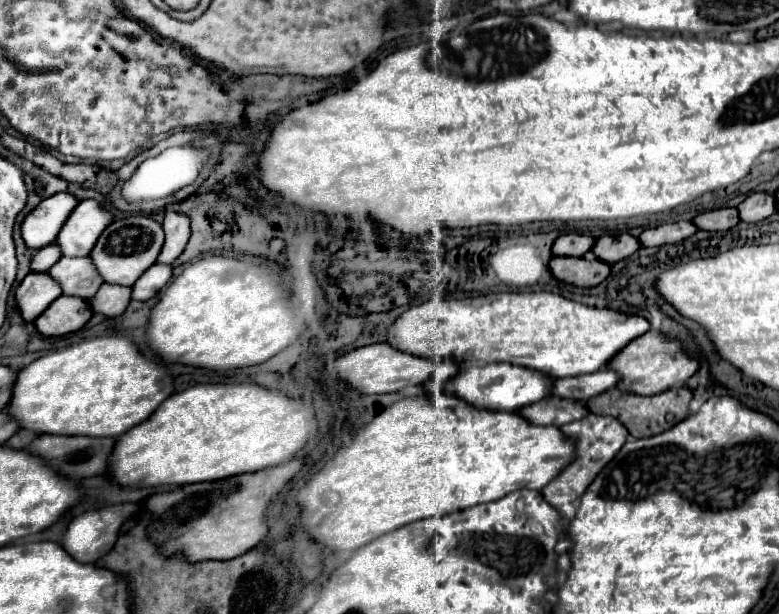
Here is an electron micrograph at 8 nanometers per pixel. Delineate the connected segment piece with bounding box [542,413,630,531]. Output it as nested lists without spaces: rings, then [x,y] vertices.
[[[586,415],[580,421],[562,425],[562,431],[566,435],[570,435],[572,439],[576,439],[576,459],[552,481],[542,489],[544,499],[552,505],[558,507],[559,513],[562,515],[562,521],[558,525],[560,531],[564,531],[566,524],[568,525],[576,515],[580,505],[580,495],[586,491],[586,487],[596,479],[596,475],[602,471],[602,467],[606,467],[606,463],[610,463],[610,459],[614,459],[614,455],[622,449],[622,445],[626,443],[626,439],[630,437],[630,433],[626,433],[626,429],[622,427],[622,423],[618,423],[614,417],[602,417],[602,415]]]

